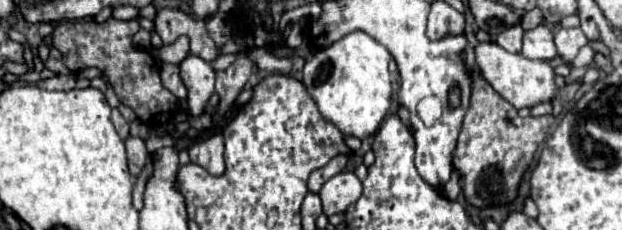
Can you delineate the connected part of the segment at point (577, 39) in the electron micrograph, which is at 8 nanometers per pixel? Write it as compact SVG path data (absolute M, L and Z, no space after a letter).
M575 27L575 29L559 29L555 33L555 45L557 45L559 57L563 59L563 63L571 63L577 57L579 49L583 45L587 45L587 43L589 43L589 39L585 37L585 33L579 27Z

